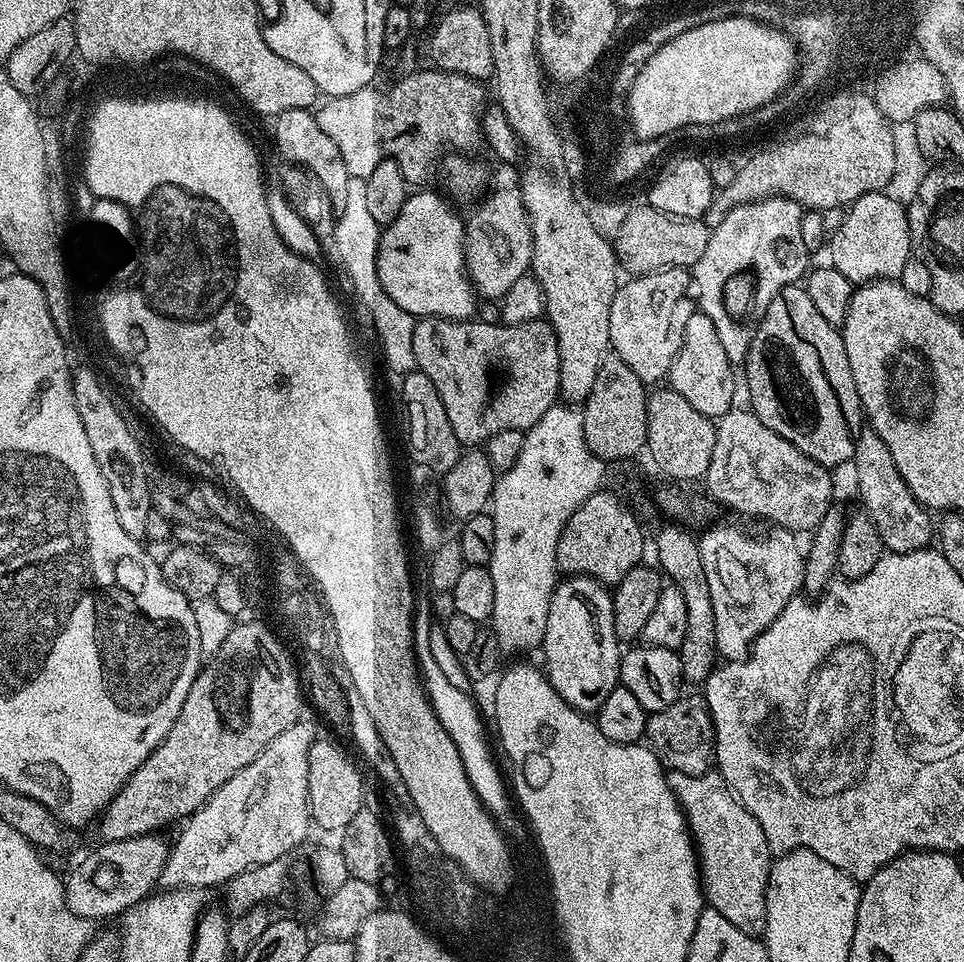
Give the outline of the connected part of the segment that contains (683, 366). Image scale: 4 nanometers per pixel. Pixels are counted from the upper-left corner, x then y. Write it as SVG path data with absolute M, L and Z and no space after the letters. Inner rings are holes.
M693 310L690 322L686 322L682 346L667 374L667 383L675 392L682 394L682 398L686 398L686 402L690 402L698 414L719 418L734 406L735 400L732 399L736 396L736 376L732 372L735 372L734 366L722 348L718 330L714 330L714 322L710 322L704 312Z

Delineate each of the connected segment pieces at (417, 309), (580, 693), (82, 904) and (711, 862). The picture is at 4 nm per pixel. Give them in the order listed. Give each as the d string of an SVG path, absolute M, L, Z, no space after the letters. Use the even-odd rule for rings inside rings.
M420 191L409 195L394 222L383 225L378 246L382 290L411 316L467 320L477 311L478 297L464 267L465 221L438 193Z
M572 574L561 579L550 598L550 614L546 618L543 652L542 668L554 690L574 710L595 714L602 706L602 702L606 702L606 694L610 694L610 690L614 690L620 684L622 641L616 637L614 630L612 592L592 576Z
M146 832L134 838L101 843L101 848L94 849L66 876L64 903L68 909L83 920L99 922L111 916L119 917L128 909L135 908L160 883L170 847L169 841L162 837L155 832Z
M710 770L701 776L669 771L667 778L676 801L684 810L688 831L694 837L707 903L718 910L718 914L734 922L738 930L751 936L763 933L768 875L774 852L768 847L762 826L758 826L758 818L754 818L754 814L750 814L748 807L730 790L719 771Z

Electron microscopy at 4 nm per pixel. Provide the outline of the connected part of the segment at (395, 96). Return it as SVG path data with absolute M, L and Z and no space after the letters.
M431 71L412 72L389 88L369 86L362 90L354 90L354 94L333 96L325 99L325 104L321 103L315 109L318 126L322 126L323 132L334 141L334 146L338 146L349 176L367 178L374 174L374 166L378 166L378 162L396 160L400 163L400 169L404 172L404 178L409 185L420 186L423 185L420 183L431 174L432 167L436 163L436 167L441 163L445 154L468 154L476 143L481 143L482 113L486 108L485 85L462 74Z

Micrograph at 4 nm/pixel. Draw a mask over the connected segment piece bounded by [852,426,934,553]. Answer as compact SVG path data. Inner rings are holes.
M871 426L861 427L852 464L856 466L856 482L865 506L865 515L874 522L885 549L888 552L910 553L927 547L934 538L934 524L930 522L931 513L910 494L884 440L879 438Z

